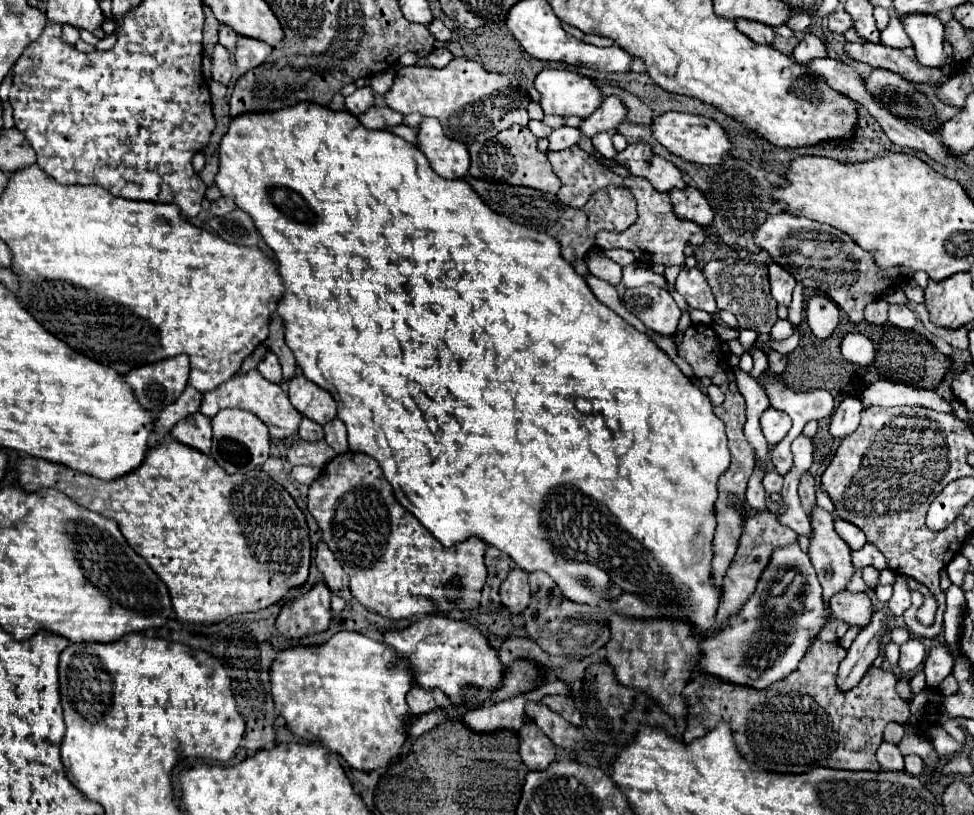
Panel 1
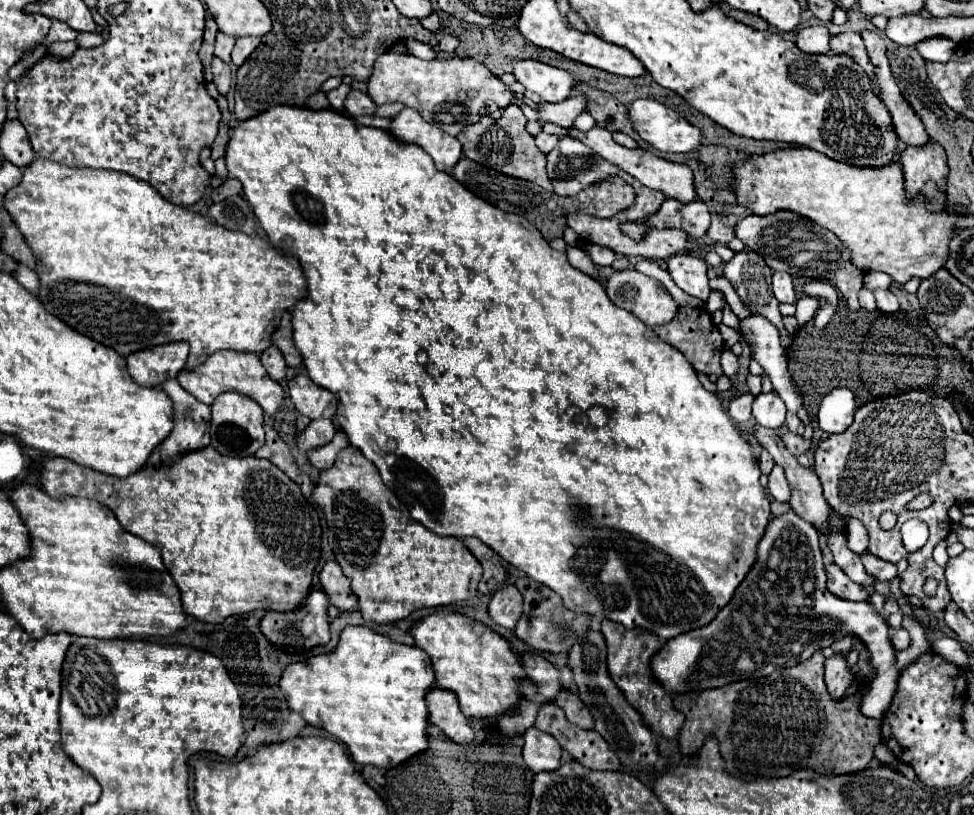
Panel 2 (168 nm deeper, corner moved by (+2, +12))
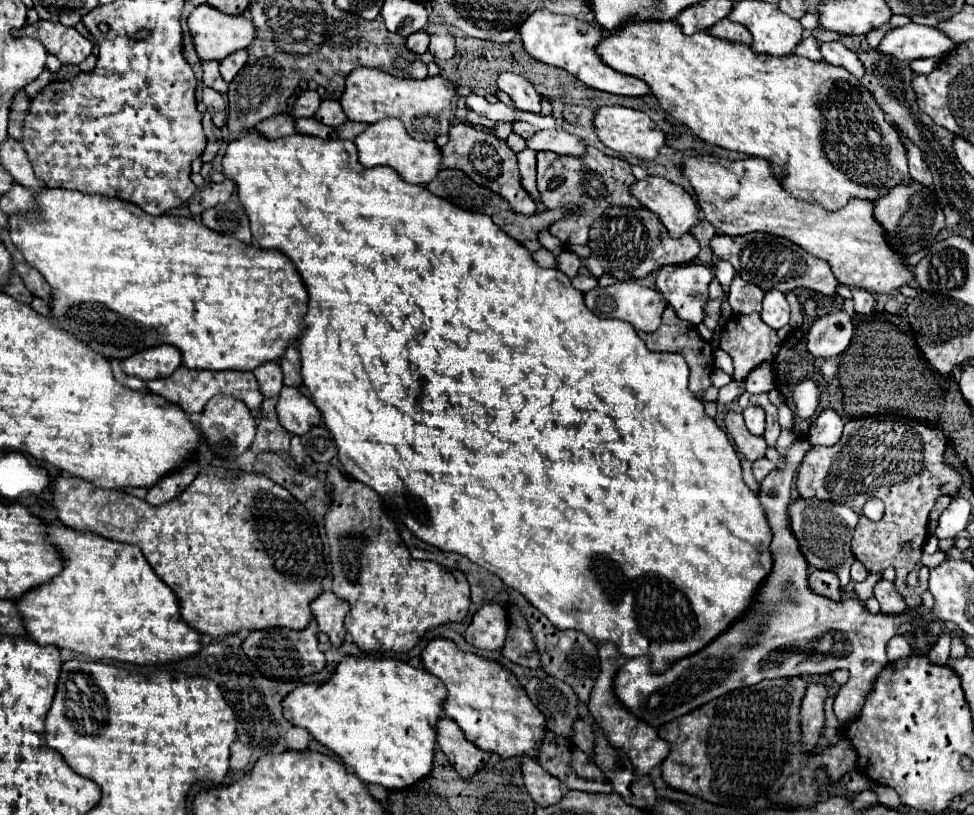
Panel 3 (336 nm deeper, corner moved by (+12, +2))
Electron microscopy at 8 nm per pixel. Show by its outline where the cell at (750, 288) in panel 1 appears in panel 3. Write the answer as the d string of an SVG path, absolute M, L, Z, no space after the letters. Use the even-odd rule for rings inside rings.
M739 276L733 278L729 292L729 306L733 308L735 314L759 312L761 300L763 300L763 290L759 286L753 286L751 282L745 282Z

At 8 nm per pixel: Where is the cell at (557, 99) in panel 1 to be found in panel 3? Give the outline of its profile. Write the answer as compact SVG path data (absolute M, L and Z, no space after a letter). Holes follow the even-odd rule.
M505 72L497 78L497 88L509 94L517 110L535 112L535 114L541 112L541 96L533 90L533 86L529 86L529 82L525 82L525 78Z

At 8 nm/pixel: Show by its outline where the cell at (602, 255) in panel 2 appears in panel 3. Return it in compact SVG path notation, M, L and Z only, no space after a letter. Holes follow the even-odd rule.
M563 252L561 256L557 256L555 258L557 260L557 268L563 272L563 274L567 274L569 278L575 278L577 276L577 272L579 272L579 268L581 268L581 258L579 256L575 256L575 254L571 254L571 252Z

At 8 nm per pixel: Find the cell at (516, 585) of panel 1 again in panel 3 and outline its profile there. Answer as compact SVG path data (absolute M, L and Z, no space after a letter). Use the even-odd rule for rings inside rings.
M499 604L481 606L463 636L475 648L483 648L483 650L503 648L507 636L507 616L503 606Z

